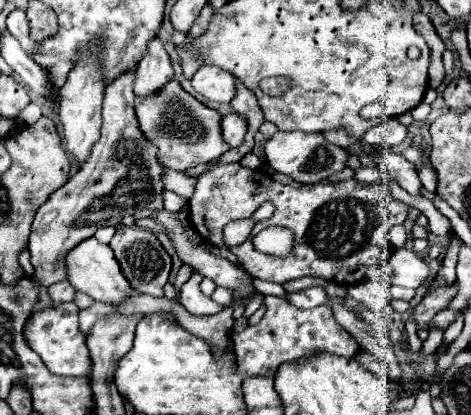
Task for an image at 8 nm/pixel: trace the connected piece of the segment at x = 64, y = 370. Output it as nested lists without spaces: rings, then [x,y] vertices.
[[[68,301],[60,305],[50,305],[44,311],[30,313],[24,325],[24,339],[28,347],[40,355],[44,365],[54,375],[88,375],[90,373],[90,353],[86,347],[86,335],[78,329],[78,307]]]

